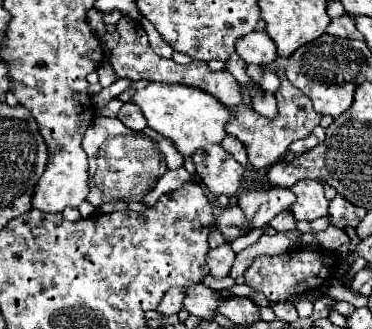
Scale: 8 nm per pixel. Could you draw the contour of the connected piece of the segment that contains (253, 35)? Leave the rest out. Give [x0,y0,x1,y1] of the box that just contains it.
[236,32,276,64]

